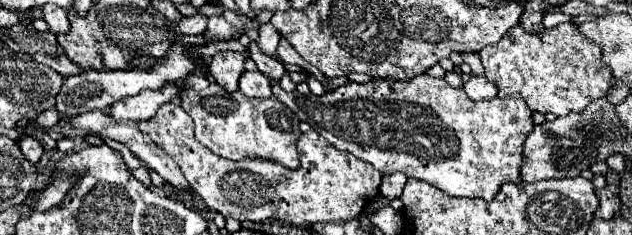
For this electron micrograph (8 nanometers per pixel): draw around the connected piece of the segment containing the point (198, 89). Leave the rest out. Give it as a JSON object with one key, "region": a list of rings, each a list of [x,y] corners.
{"region":[[[189,75],[179,97],[181,107],[191,115],[195,123],[195,139],[215,155],[233,161],[259,157],[277,161],[289,169],[299,167],[299,155],[295,149],[299,139],[299,119],[275,97],[249,99],[241,91],[227,93],[217,83],[205,79],[205,75]]]}

